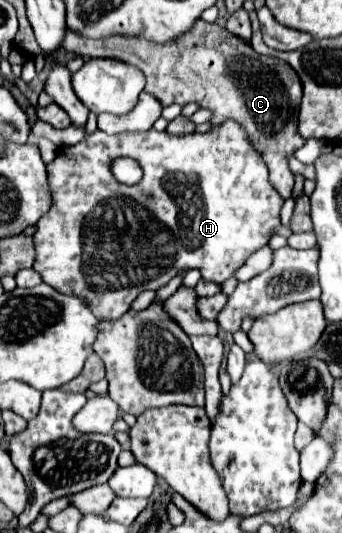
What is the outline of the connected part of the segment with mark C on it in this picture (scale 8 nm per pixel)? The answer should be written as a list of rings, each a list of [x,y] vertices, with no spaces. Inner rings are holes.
[[[196,20],[188,32],[164,44],[122,34],[106,36],[104,40],[92,40],[66,28],[62,48],[82,58],[114,58],[140,68],[146,76],[144,90],[154,94],[162,106],[186,106],[194,102],[212,112],[212,130],[226,120],[238,122],[246,130],[254,150],[264,158],[274,190],[284,200],[292,196],[294,174],[288,168],[288,158],[306,140],[298,134],[296,124],[302,98],[300,78],[294,82],[294,70],[286,62],[256,54],[252,46],[240,42],[240,38],[232,38],[232,34],[218,24],[208,24],[204,20]]]

